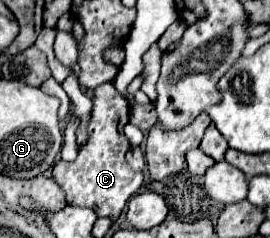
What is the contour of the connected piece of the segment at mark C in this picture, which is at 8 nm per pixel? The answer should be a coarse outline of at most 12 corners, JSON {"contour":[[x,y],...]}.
{"contour":[[94,90],[88,144],[52,176],[68,204],[118,220],[142,186],[124,158],[128,100]]}

